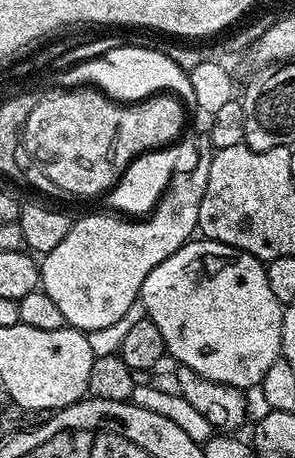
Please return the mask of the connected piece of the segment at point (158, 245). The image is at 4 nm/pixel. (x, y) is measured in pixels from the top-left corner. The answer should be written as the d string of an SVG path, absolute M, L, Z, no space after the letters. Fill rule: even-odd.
M207 154L192 178L176 178L176 182L172 182L164 206L160 206L160 214L152 218L151 224L128 226L128 218L124 222L112 222L112 212L77 217L70 232L66 232L66 240L43 255L40 286L46 296L58 304L71 329L87 332L110 328L114 320L126 316L126 312L137 305L146 276L150 276L166 256L174 256L174 252L197 233L198 204L202 204L202 196L206 193L211 163L212 154Z

